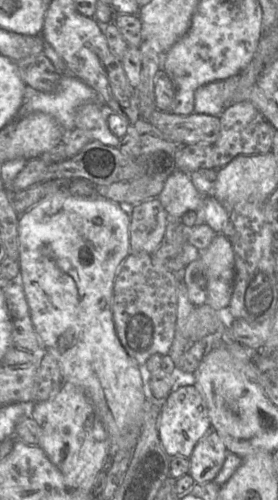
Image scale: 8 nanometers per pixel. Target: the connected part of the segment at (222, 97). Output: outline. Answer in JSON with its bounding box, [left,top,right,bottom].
[194,74,239,116]

